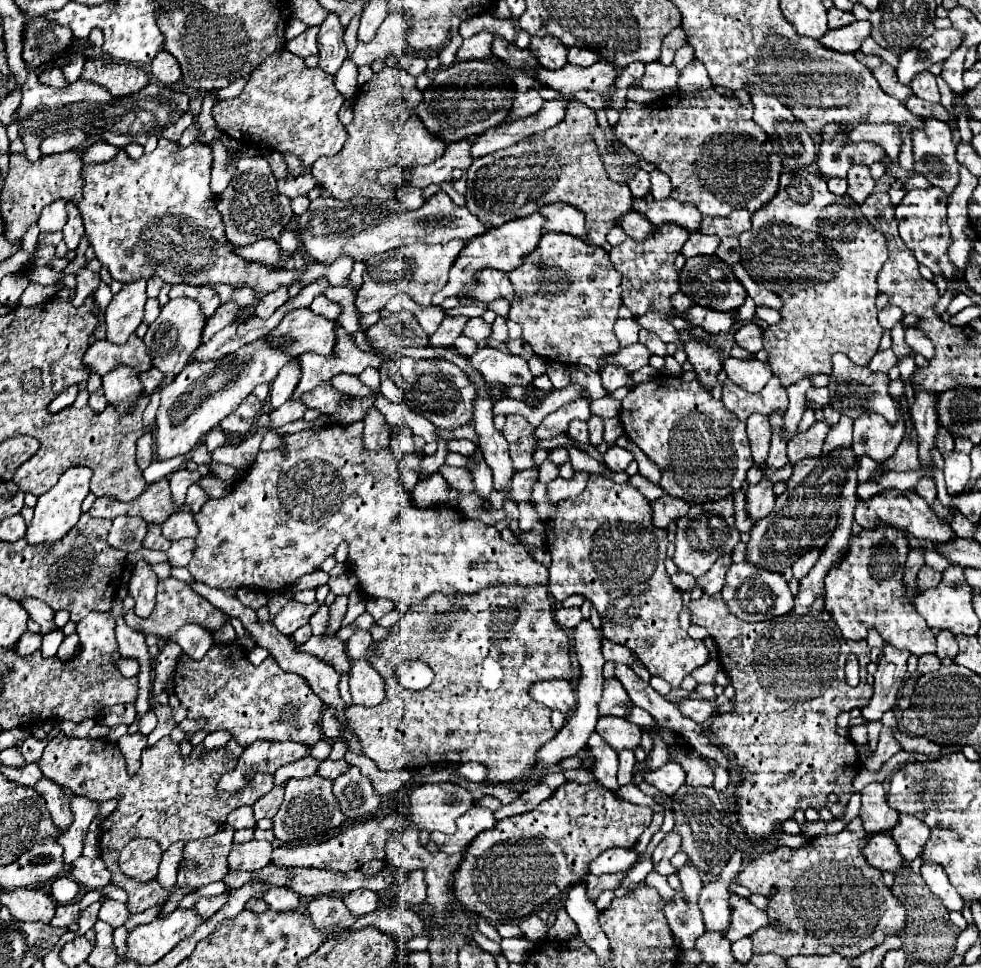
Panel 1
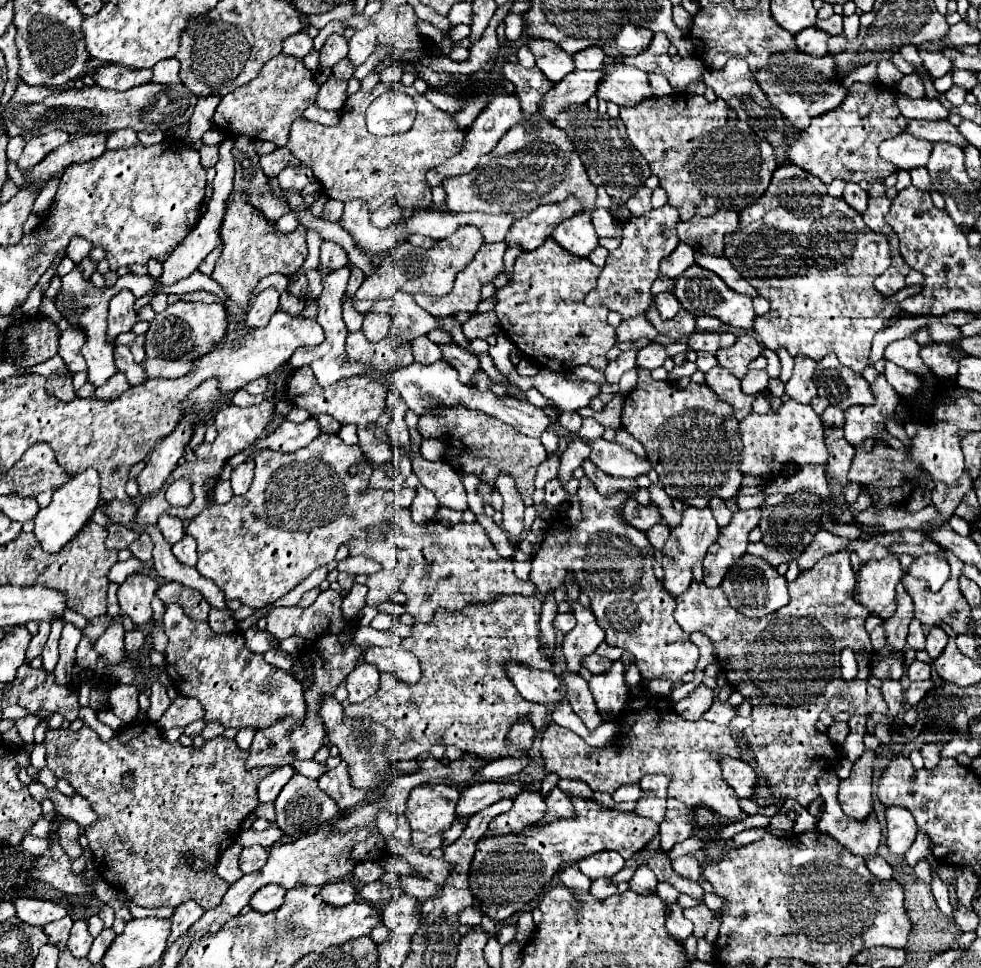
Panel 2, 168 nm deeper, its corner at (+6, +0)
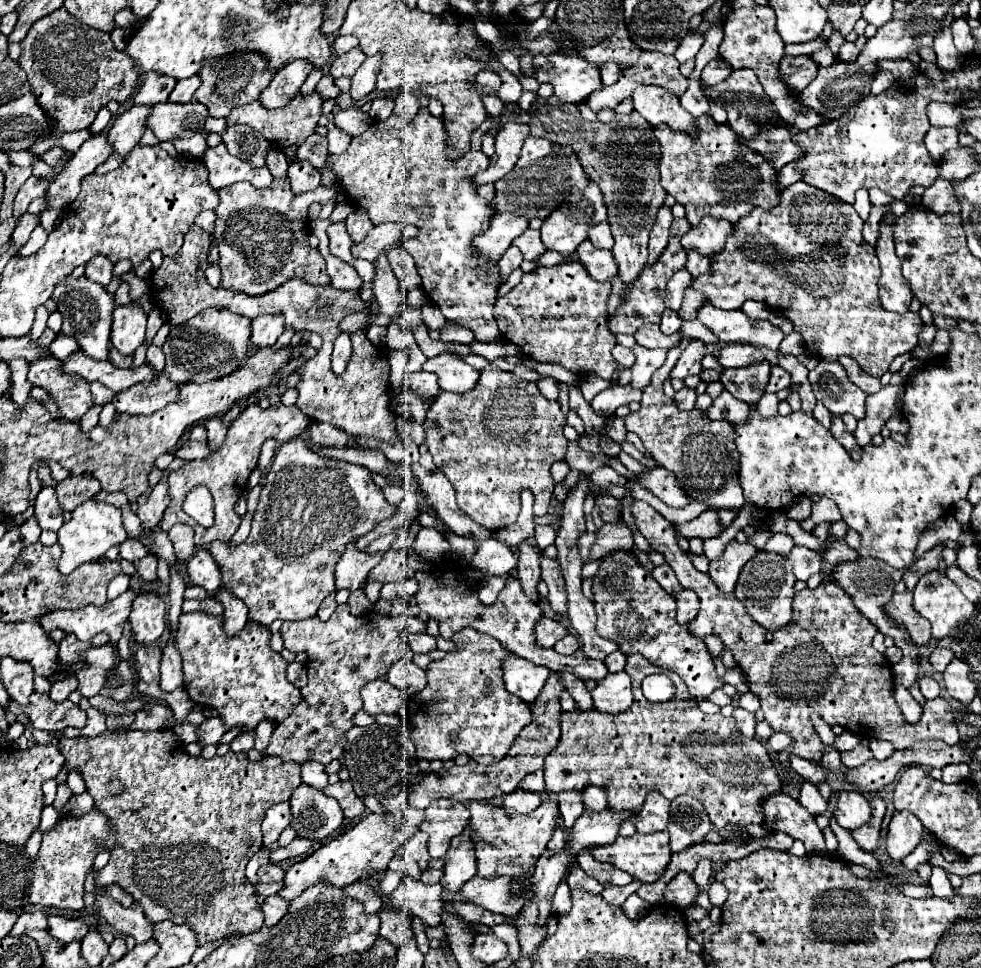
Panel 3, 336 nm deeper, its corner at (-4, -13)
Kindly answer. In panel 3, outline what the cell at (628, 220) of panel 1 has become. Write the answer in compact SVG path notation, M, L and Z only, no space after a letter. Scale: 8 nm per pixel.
M600 222L600 224L596 224L594 228L590 228L588 240L590 240L596 248L612 250L612 246L614 246L614 236L612 236L610 224L608 224L608 222Z

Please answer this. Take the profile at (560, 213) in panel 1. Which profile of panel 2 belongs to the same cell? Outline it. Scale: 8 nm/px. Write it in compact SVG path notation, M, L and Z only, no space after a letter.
M586 211L560 223L554 229L552 239L560 247L564 247L570 255L576 255L576 257L588 257L598 247L598 235L592 227L590 213Z

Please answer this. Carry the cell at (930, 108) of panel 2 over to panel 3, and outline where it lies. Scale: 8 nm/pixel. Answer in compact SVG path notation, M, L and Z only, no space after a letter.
M932 126L924 136L924 144L926 144L930 156L934 158L934 162L938 162L946 150L958 148L958 130Z

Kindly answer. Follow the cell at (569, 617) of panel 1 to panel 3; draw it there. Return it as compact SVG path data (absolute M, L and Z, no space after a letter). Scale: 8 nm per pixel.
M568 634L562 640L558 640L558 644L554 646L554 650L556 652L562 652L562 654L574 654L578 650L578 646L580 646L578 644L578 638L572 636L572 634Z

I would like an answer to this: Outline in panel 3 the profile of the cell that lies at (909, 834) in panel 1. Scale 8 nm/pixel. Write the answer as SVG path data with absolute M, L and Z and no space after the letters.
M894 812L888 836L886 836L886 850L892 860L904 860L922 840L924 826L922 822L910 812Z

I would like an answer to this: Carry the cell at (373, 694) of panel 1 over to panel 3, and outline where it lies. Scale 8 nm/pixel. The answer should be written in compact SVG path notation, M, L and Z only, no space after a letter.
M376 678L368 682L362 690L364 712L368 714L396 714L404 704L404 696L398 688L388 684L384 678Z

